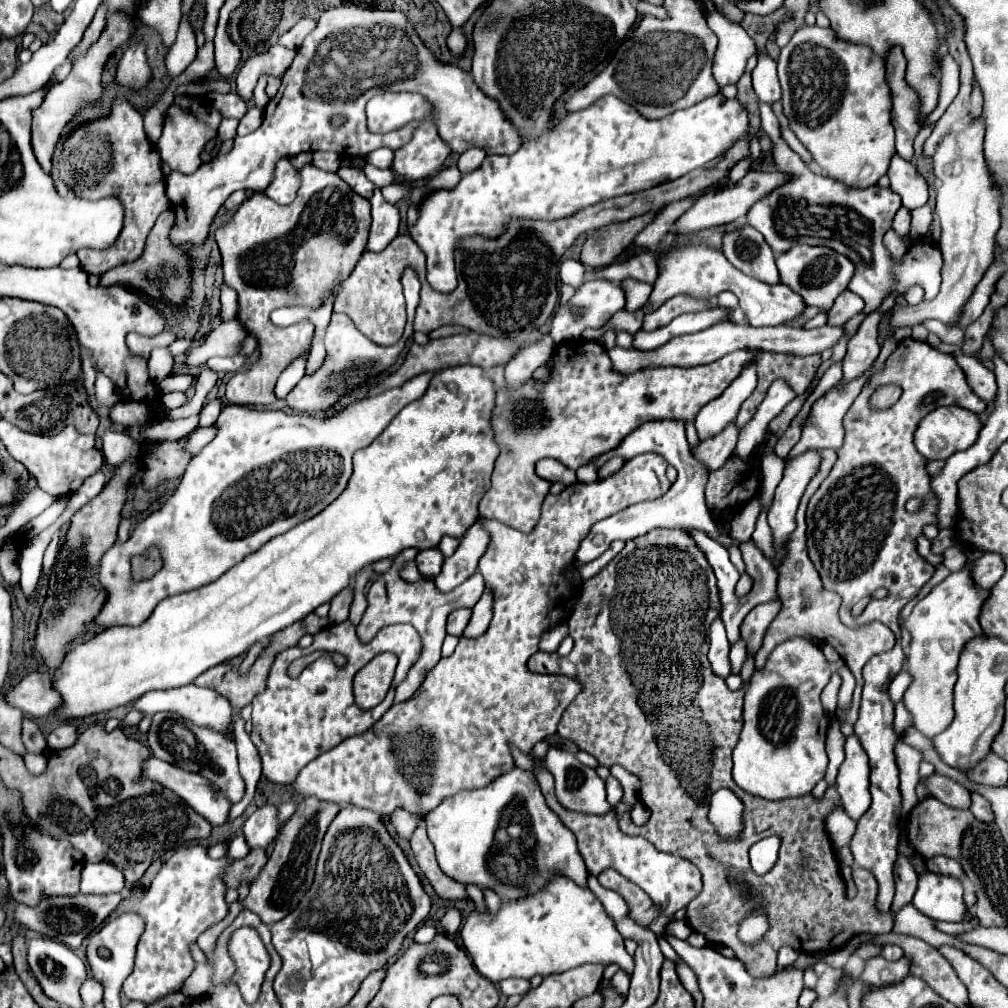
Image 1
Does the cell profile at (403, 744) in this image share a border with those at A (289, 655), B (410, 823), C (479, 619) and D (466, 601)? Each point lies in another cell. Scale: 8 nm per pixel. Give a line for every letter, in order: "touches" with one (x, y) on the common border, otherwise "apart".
A: touches (340, 743)
B: touches (407, 809)
C: touches (491, 616)
D: touches (421, 683)

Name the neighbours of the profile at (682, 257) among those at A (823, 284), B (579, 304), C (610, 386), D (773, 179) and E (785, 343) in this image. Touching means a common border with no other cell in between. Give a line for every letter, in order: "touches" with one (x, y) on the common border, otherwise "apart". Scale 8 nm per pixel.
A: touches (795, 292)
B: touches (603, 326)
C: touches (588, 340)
D: touches (681, 233)
E: touches (764, 326)

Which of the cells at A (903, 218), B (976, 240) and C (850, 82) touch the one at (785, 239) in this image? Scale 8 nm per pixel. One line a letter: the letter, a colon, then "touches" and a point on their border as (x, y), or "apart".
A: touches (894, 217)
B: touches (940, 272)
C: touches (850, 186)

